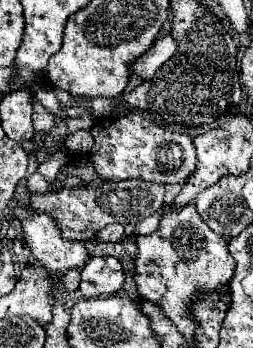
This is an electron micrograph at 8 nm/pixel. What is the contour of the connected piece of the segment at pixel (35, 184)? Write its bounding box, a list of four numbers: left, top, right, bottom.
[26,173,50,195]

